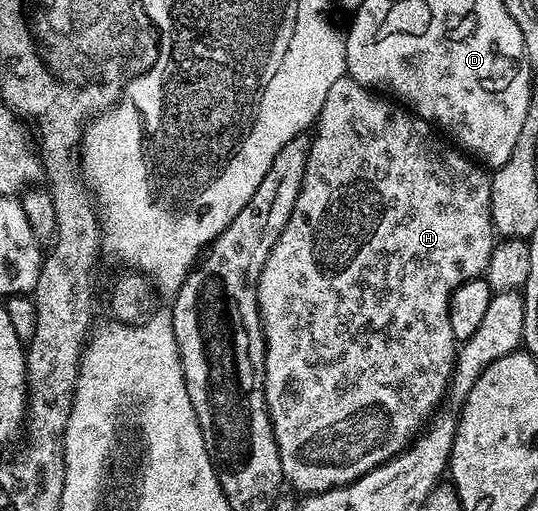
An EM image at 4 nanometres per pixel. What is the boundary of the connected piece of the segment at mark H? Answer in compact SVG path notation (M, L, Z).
M347 74L338 78L334 86L330 86L330 94L326 94L326 102L322 102L322 110L314 124L312 149L306 158L298 202L294 206L290 222L286 224L286 230L280 235L267 259L258 284L258 306L260 321L264 323L266 350L262 373L264 397L268 402L268 413L272 419L284 479L289 485L293 484L300 494L340 488L343 484L362 478L379 464L393 460L399 452L411 445L421 429L429 423L433 413L439 409L436 407L440 400L442 404L445 399L452 369L458 359L458 342L454 338L454 330L450 330L448 309L452 295L454 290L458 290L458 286L468 280L483 277L494 253L491 193L489 173L479 163L469 159L463 151L453 147L428 121L420 119L403 106L397 106L391 99L363 88Z

